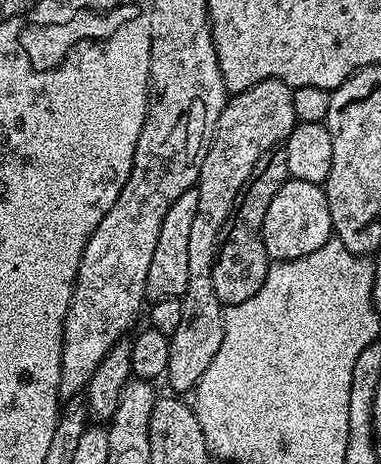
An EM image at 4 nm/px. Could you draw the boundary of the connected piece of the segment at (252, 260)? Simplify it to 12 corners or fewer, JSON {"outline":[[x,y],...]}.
{"outline":[[283,146],[266,150],[216,247],[221,305],[262,290],[270,198],[289,179]]}

